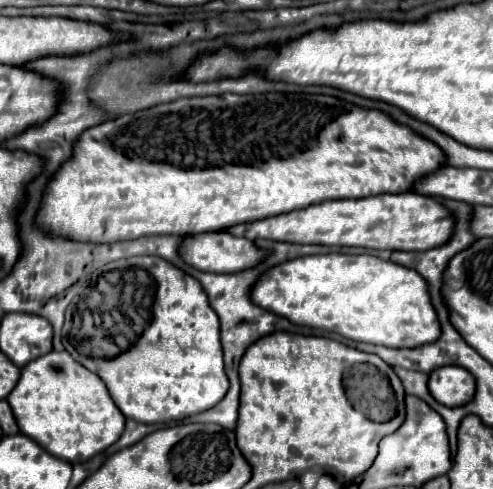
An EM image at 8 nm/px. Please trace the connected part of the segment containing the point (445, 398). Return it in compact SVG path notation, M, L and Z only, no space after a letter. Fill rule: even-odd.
M442 366L430 374L430 394L444 406L464 406L474 398L474 376L460 366Z

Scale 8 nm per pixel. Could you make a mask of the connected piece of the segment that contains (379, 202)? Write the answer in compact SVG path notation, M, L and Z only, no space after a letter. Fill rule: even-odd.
M418 192L380 194L362 200L326 200L304 210L272 216L260 222L248 222L232 226L228 230L234 236L250 240L266 238L292 244L324 244L324 246L360 246L370 250L412 250L424 252L444 246L454 234L452 212L434 200Z

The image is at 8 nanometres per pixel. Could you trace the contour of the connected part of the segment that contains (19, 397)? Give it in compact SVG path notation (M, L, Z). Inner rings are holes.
M48 352L22 368L20 382L16 384L16 390L8 396L8 404L12 406L12 412L16 414L16 422L20 426L20 432L32 438L34 442L40 442L44 450L50 454L56 454L58 458L64 458L72 464L86 462L92 456L104 452L108 446L112 446L120 434L124 432L124 414L118 410L118 406L112 402L104 382L86 370L82 364L78 364L68 352Z

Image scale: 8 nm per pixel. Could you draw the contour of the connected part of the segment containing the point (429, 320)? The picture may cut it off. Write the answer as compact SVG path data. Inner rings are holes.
M322 254L282 262L262 274L262 278L252 288L252 300L258 306L280 314L294 324L336 332L356 342L382 344L388 348L416 348L436 342L436 338L440 336L440 322L430 302L428 282L416 270L394 264L390 260L380 260L372 254Z

